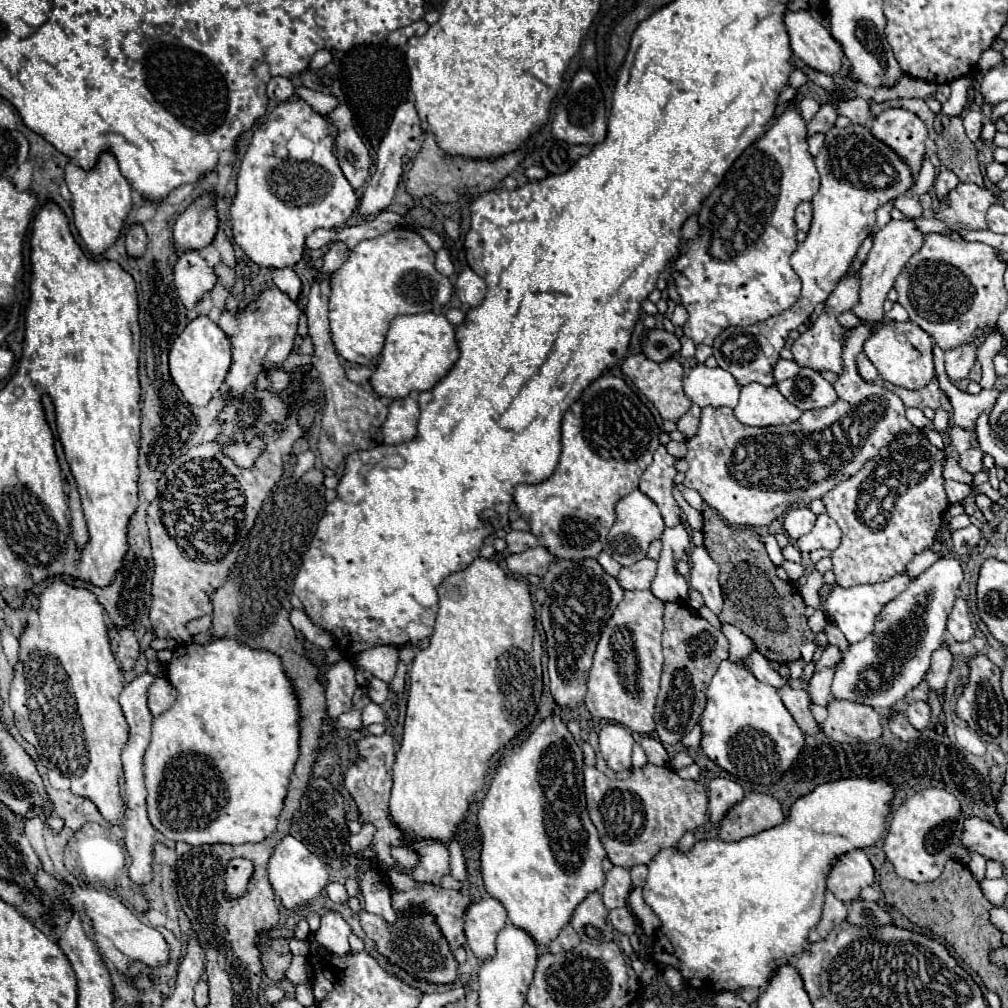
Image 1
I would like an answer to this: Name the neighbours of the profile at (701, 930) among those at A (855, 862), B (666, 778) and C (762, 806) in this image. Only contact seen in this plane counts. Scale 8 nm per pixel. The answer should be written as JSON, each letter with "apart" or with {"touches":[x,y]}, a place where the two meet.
{"A":{"touches":[833,861]},"B":{"touches":[660,850]},"C":{"touches":[754,834]}}

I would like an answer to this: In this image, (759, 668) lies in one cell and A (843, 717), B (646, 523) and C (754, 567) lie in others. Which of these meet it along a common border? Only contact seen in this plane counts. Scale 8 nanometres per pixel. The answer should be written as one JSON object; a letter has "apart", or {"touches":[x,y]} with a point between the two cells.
{"A":"apart","B":"apart","C":{"touches":[762,655]}}

